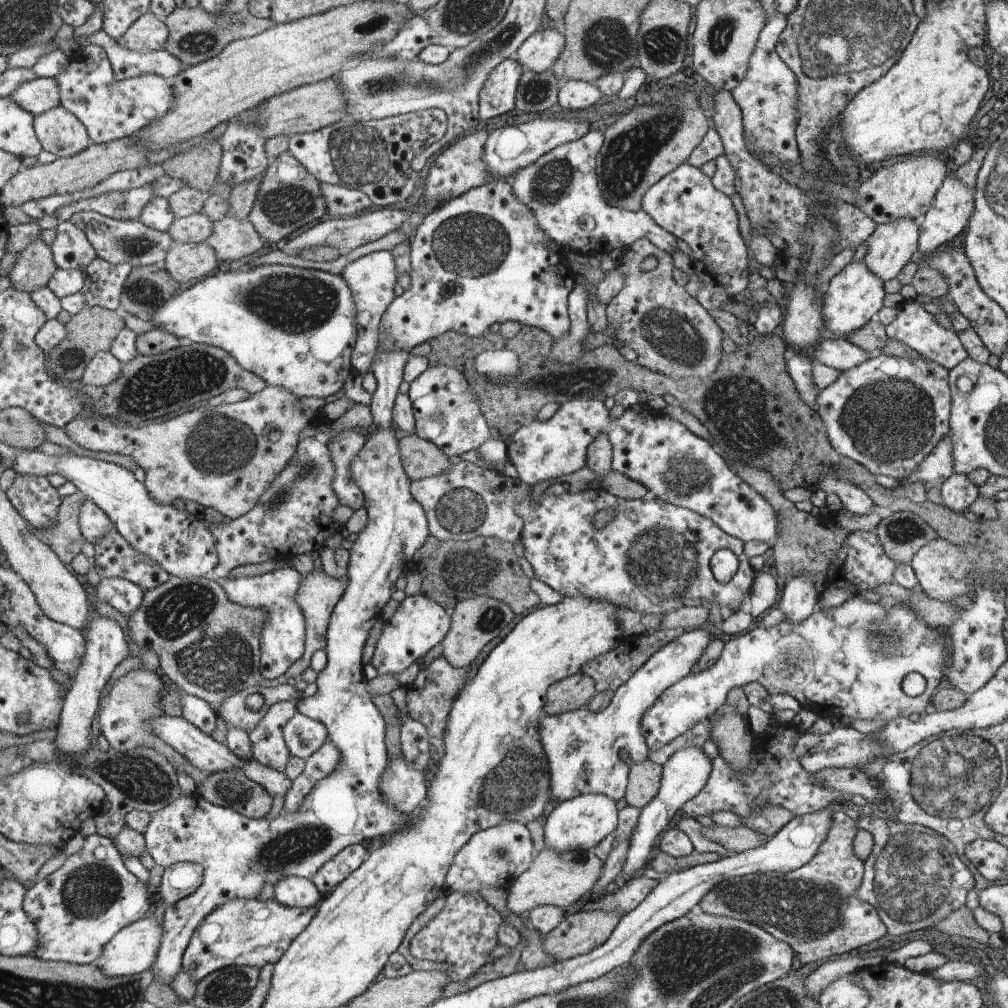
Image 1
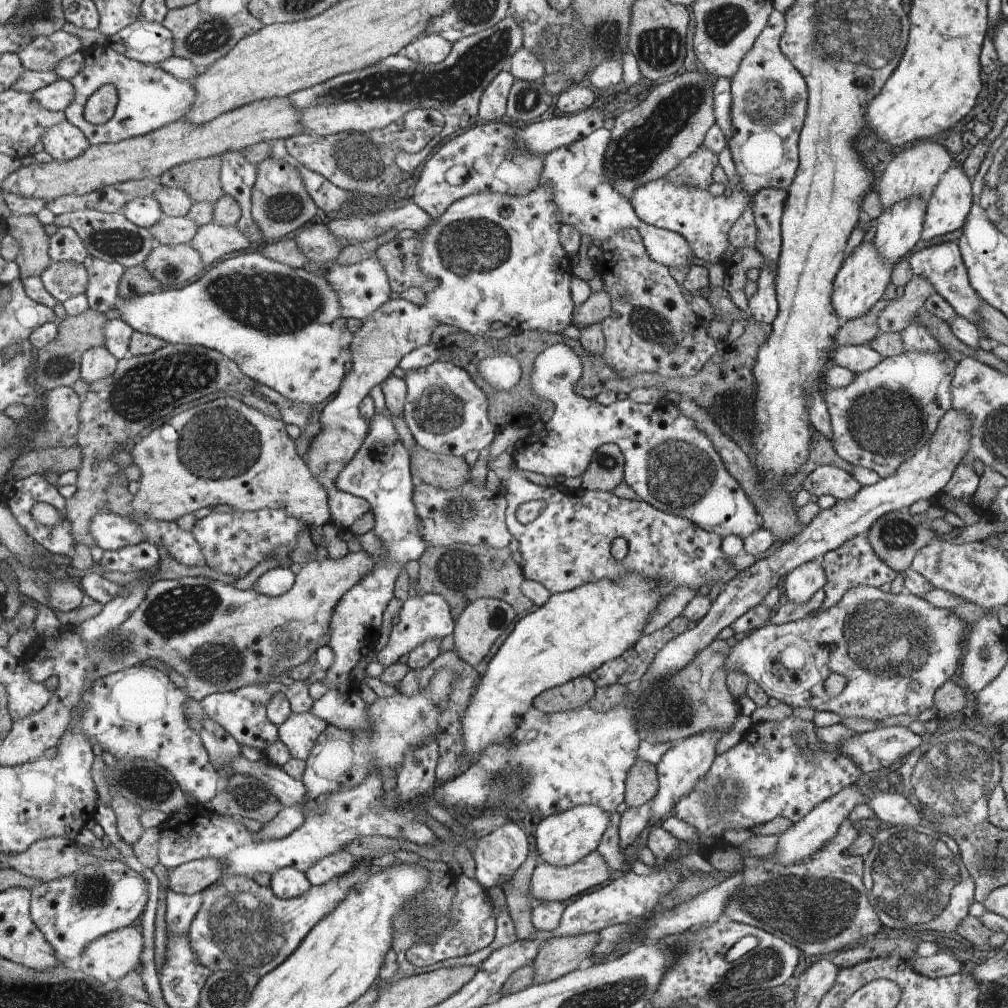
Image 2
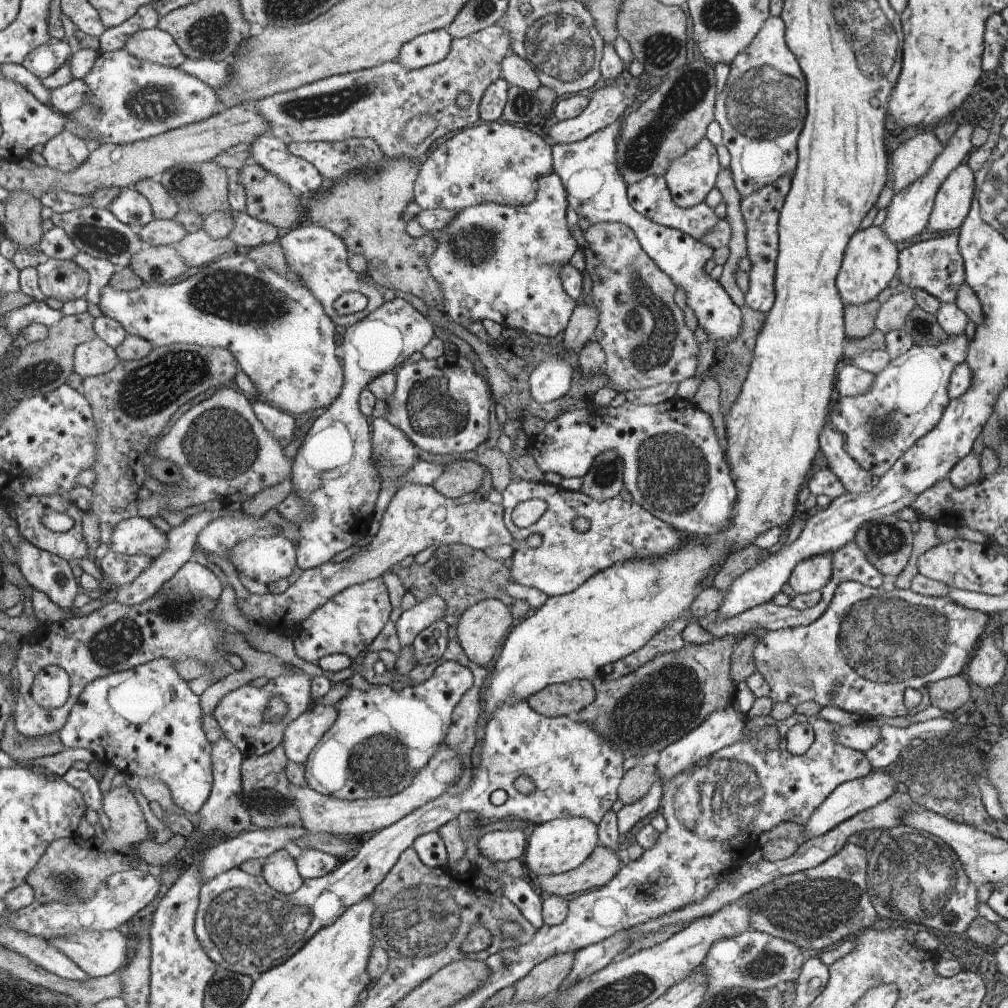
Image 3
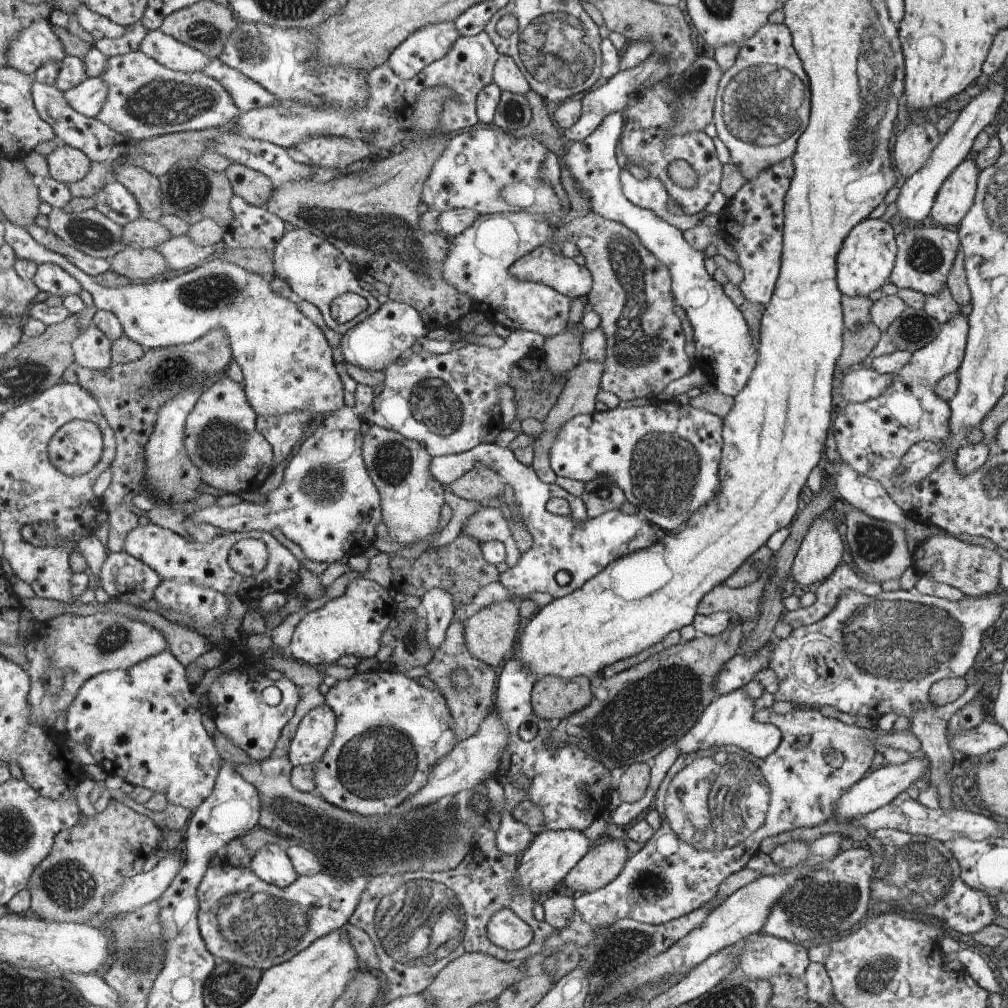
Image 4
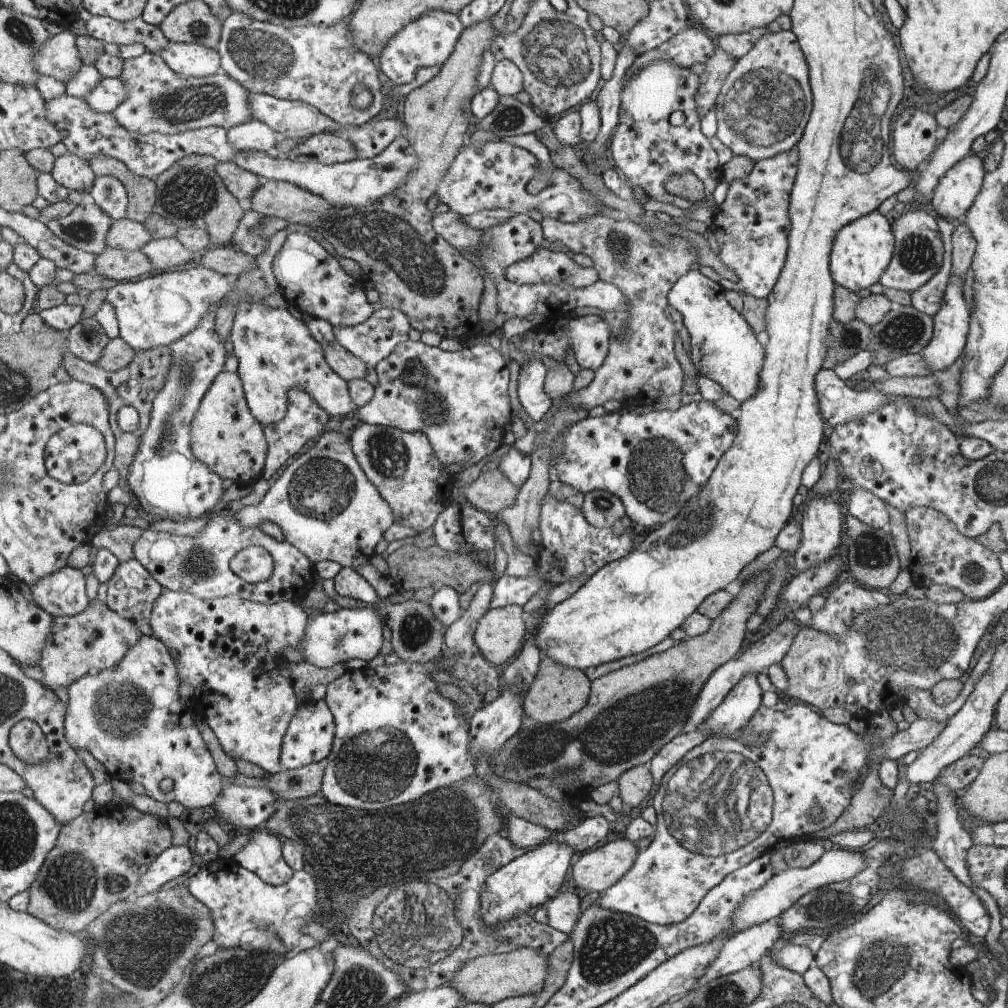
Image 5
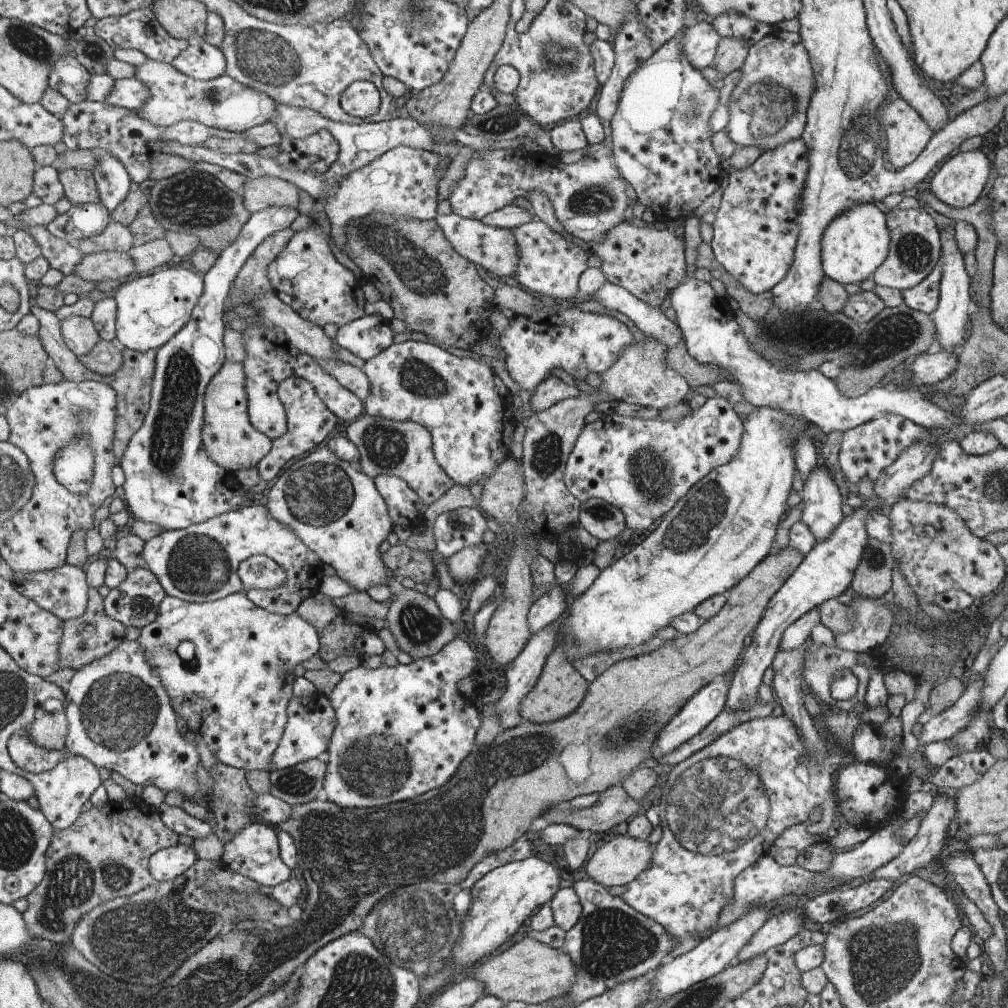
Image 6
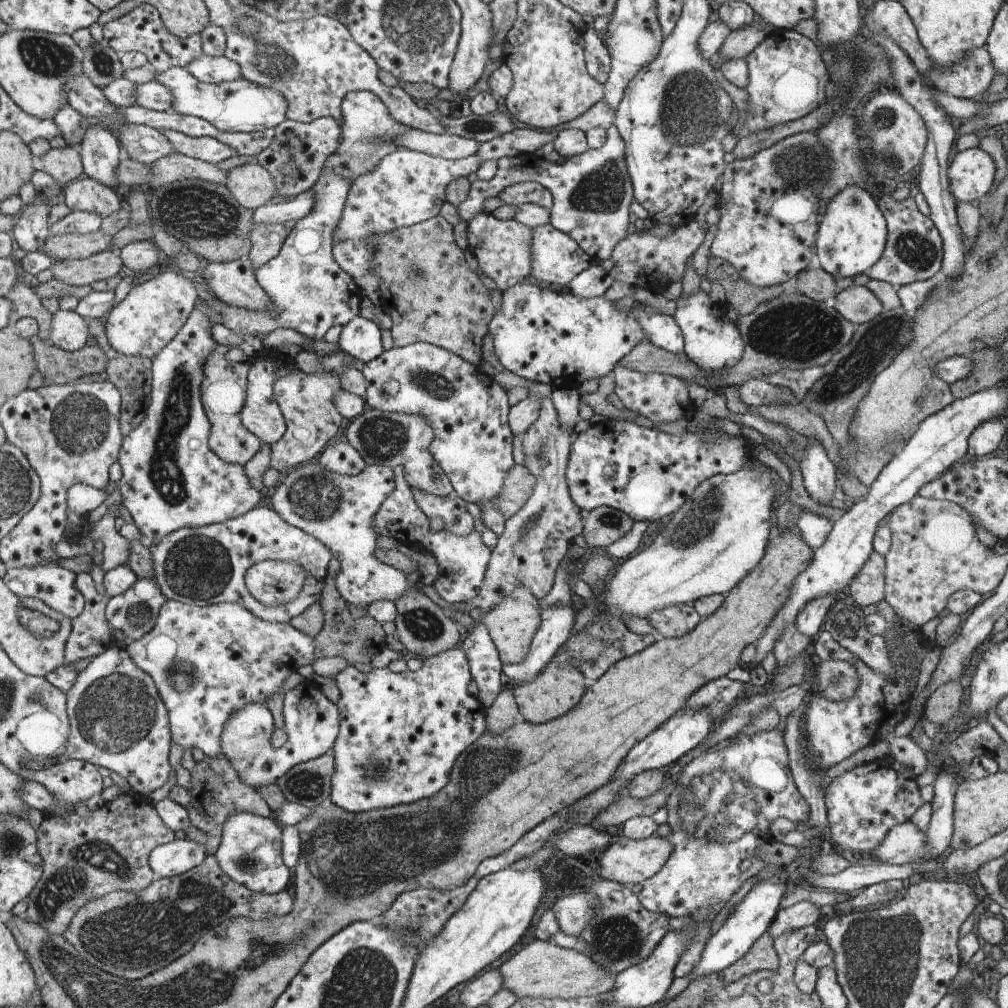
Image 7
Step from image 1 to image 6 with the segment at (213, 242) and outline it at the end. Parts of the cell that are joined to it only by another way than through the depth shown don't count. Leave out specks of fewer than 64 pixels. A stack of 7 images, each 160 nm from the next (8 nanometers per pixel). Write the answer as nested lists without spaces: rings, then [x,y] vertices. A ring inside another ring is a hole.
[[[164,237],[147,243],[136,243],[127,253],[135,261],[137,276],[149,275],[176,261],[175,254]]]

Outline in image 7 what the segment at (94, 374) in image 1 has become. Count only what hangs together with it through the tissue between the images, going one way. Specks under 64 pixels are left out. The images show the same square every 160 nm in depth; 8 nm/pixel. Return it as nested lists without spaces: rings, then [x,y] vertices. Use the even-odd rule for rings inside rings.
[[[58,309],[51,315],[51,330],[47,337],[55,347],[74,352],[91,343],[91,336],[87,319],[76,311]]]

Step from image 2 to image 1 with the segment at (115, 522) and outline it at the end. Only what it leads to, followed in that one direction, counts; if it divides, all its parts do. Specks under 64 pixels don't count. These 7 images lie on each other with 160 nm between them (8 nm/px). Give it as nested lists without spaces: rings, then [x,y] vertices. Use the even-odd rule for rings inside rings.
[[[87,497],[80,506],[79,526],[82,528],[82,534],[92,545],[100,542],[102,536],[115,529],[107,514],[104,514],[104,511]]]

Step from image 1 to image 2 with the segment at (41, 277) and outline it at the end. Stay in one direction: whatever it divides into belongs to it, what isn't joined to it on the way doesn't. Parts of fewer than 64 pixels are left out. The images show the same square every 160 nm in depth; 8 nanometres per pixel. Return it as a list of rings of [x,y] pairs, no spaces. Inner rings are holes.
[[[10,216],[5,220],[7,233],[16,238],[20,252],[15,262],[18,264],[20,279],[30,276],[40,277],[52,264],[50,238],[37,216]]]

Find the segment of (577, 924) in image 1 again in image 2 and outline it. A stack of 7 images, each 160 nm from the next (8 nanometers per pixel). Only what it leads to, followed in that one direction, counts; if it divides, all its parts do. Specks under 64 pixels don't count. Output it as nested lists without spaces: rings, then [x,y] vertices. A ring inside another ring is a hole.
[[[598,932],[578,936],[552,936],[538,950],[533,985],[548,983],[577,970],[585,958],[594,954]]]

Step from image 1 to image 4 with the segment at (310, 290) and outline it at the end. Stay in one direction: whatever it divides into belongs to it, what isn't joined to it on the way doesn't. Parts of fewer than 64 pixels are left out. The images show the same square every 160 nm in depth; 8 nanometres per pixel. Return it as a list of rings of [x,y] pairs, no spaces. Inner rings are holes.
[[[9,224],[6,228],[6,244],[14,250],[17,259],[32,260],[34,264],[58,264],[70,276],[80,282],[81,288],[88,291],[94,298],[97,311],[112,312],[120,322],[125,336],[139,343],[145,350],[164,349],[170,346],[191,344],[206,336],[212,330],[222,330],[229,342],[232,342],[232,354],[240,366],[244,376],[248,403],[260,416],[283,416],[292,412],[306,410],[310,414],[332,413],[340,410],[344,403],[342,380],[334,368],[332,350],[324,338],[324,332],[314,322],[310,322],[298,308],[297,299],[284,298],[273,292],[270,281],[260,274],[253,274],[237,266],[216,258],[210,260],[188,274],[180,274],[174,278],[160,278],[152,282],[135,283],[124,287],[104,287],[96,282],[91,275],[85,274],[73,266],[63,255],[57,254],[36,240],[22,227]]]

